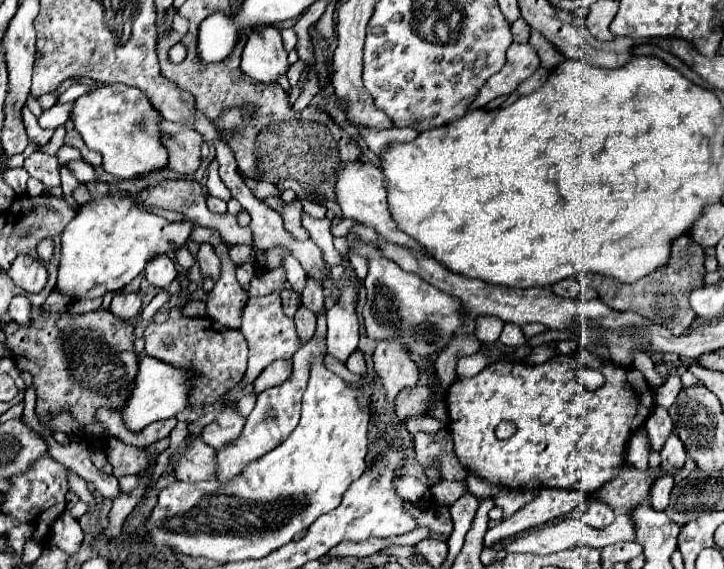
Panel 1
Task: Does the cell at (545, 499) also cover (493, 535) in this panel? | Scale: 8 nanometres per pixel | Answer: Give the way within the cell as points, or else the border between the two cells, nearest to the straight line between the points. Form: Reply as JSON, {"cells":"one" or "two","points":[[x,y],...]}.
{"cells":"one","points":[[532,518]]}

